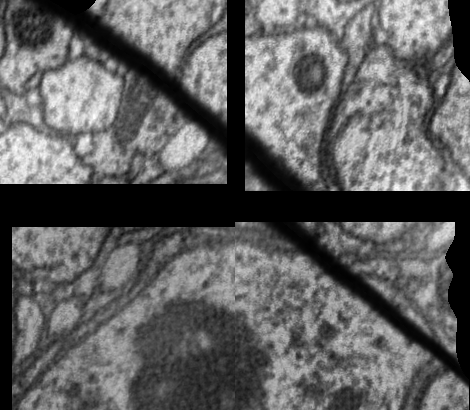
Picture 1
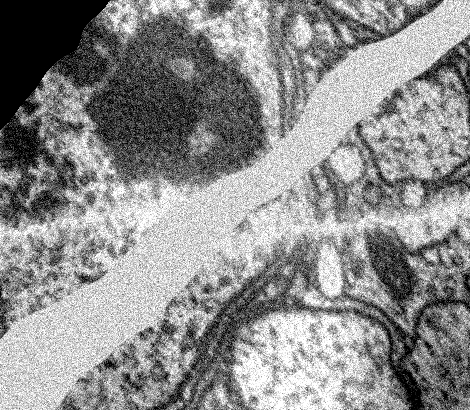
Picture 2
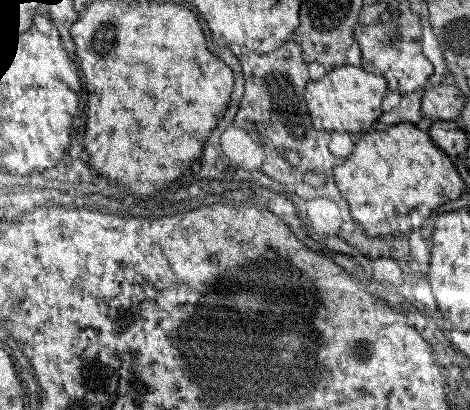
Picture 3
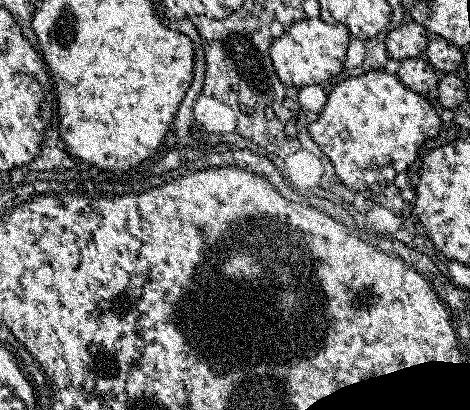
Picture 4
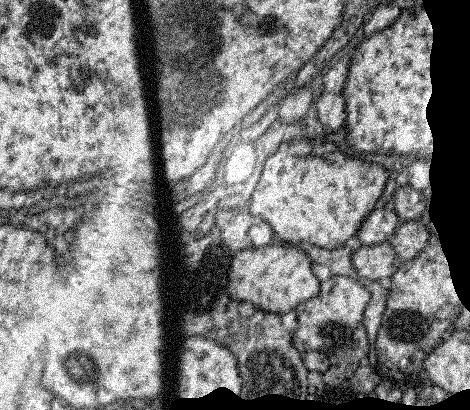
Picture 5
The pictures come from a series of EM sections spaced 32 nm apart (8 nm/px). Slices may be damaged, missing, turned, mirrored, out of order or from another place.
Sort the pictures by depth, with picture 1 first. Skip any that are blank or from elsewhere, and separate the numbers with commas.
1, 5, 3, 2, 4

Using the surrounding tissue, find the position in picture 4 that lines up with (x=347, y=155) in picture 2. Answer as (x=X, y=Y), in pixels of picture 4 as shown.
(x=313, y=173)

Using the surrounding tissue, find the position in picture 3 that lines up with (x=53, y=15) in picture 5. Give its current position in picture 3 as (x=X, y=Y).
(x=105, y=377)

